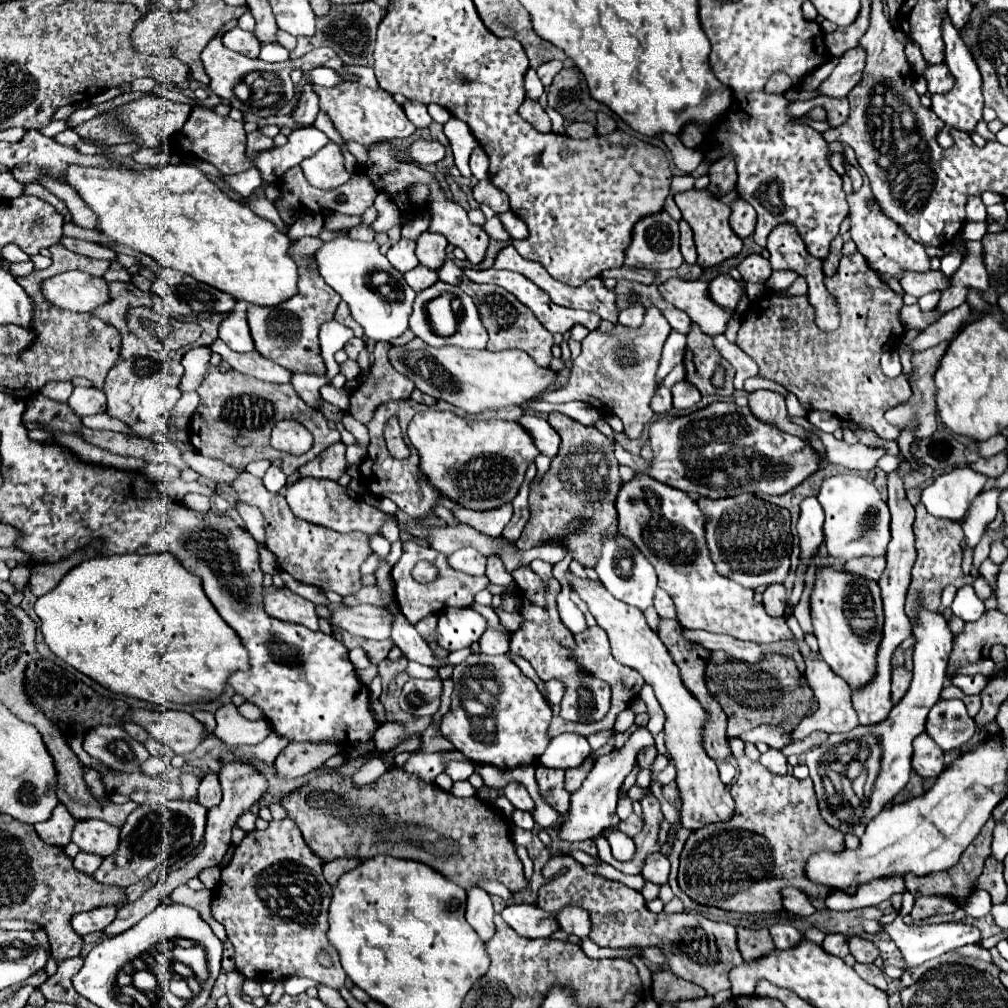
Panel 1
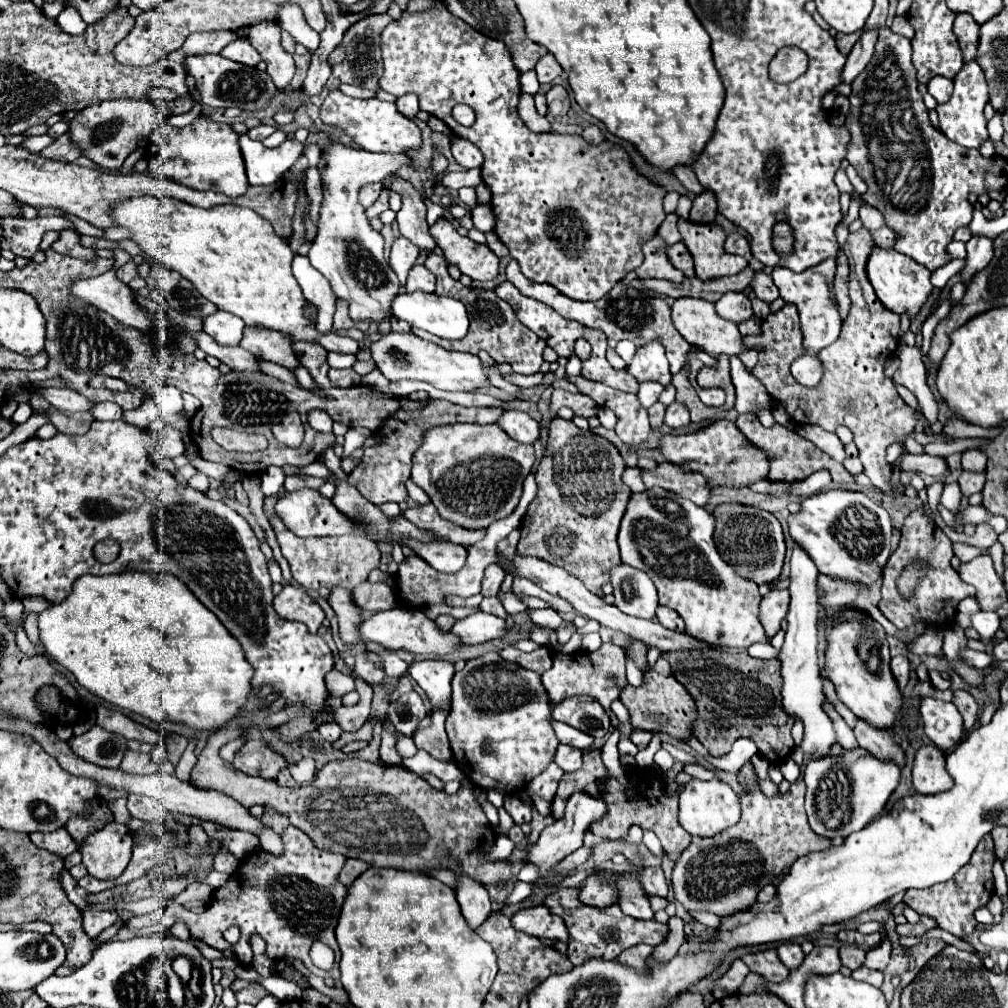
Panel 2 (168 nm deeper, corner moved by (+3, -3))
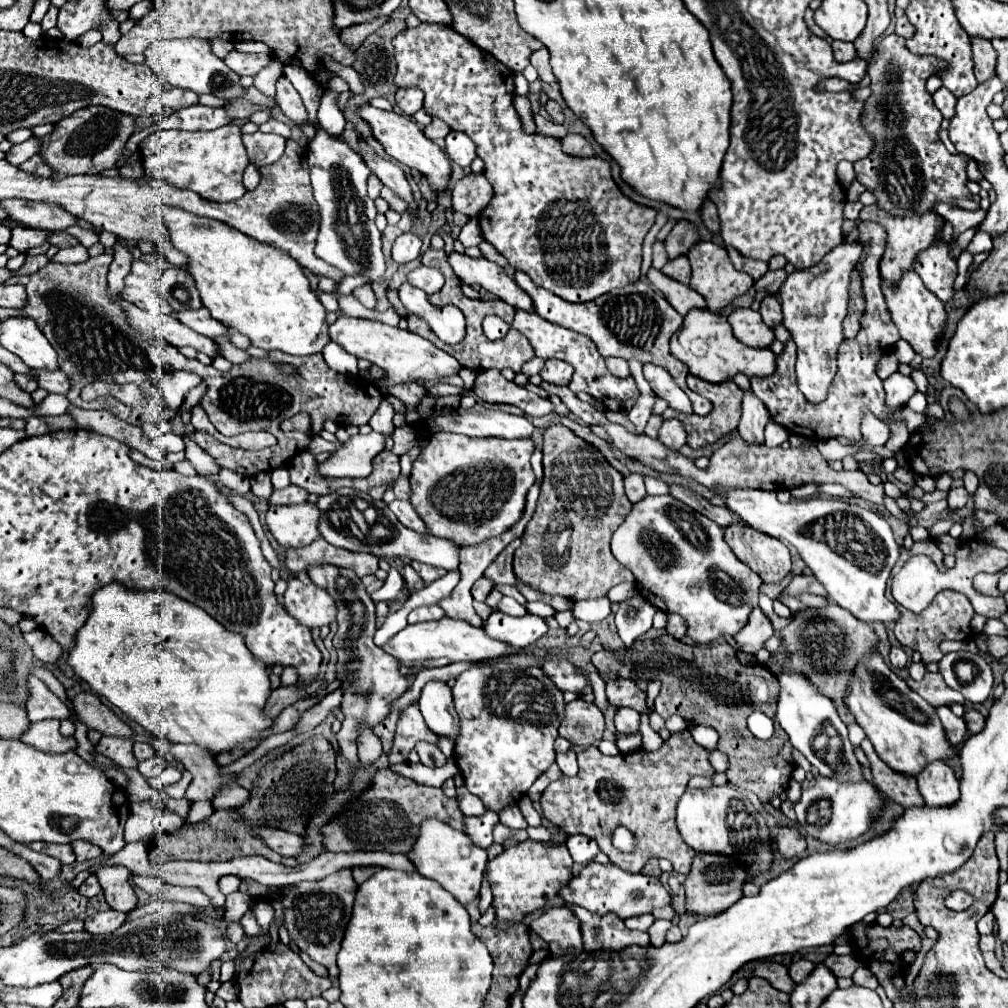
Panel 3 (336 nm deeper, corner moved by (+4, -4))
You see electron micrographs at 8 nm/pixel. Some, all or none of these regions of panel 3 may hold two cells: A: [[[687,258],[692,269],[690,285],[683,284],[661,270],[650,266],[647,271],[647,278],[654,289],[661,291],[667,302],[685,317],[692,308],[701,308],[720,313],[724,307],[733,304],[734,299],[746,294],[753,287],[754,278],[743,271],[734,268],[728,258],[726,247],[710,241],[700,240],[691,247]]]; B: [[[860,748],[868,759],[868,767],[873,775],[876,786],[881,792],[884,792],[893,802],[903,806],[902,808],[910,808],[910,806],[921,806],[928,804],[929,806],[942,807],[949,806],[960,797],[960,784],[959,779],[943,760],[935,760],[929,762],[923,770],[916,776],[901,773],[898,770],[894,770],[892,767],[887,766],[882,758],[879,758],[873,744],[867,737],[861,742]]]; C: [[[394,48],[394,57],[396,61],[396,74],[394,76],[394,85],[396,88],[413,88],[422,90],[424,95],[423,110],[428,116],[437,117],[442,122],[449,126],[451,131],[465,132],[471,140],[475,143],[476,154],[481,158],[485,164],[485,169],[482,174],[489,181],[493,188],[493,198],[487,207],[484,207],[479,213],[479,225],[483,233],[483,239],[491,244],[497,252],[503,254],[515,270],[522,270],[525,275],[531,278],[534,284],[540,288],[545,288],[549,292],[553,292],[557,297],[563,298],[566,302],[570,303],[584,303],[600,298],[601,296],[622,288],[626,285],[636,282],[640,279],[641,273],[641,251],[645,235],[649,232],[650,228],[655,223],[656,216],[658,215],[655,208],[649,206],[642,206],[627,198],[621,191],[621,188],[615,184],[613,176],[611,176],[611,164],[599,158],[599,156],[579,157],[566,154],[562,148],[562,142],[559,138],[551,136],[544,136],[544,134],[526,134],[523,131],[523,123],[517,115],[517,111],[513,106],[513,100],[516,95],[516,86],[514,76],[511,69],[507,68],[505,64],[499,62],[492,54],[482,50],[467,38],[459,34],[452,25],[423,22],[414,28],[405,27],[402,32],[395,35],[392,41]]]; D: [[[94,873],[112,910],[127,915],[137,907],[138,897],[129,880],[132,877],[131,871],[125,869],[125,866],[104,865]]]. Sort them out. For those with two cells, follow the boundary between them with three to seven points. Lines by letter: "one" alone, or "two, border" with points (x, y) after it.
A: two, border (689, 287), (692, 287), (703, 298), (708, 308)
B: two, border (915, 776), (918, 792), (925, 803)
C: one
D: one

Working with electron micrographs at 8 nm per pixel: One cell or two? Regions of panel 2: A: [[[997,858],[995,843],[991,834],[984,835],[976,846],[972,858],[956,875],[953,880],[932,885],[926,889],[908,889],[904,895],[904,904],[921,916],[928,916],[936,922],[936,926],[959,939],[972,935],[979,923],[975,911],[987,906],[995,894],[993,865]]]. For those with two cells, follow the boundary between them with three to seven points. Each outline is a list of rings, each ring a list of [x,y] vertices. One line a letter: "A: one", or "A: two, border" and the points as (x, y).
A: one

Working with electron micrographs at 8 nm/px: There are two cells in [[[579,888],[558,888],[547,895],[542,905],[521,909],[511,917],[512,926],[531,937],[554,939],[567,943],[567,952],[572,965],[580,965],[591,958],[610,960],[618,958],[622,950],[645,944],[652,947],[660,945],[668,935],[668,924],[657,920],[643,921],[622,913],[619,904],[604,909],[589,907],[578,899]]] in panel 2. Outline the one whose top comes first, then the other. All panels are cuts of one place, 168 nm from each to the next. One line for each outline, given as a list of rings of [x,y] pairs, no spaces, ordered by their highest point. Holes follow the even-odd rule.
[[[558,888],[551,895],[547,895],[543,901],[547,909],[554,915],[558,915],[569,931],[567,952],[572,965],[580,965],[591,958],[610,960],[618,958],[622,950],[629,949],[636,945],[645,944],[652,947],[660,945],[668,935],[668,924],[662,924],[657,920],[643,921],[634,919],[622,913],[619,904],[610,905],[604,909],[589,907],[578,899],[579,888]]]
[[[546,905],[521,909],[511,917],[512,926],[531,937],[554,939],[568,944],[569,931],[558,915],[554,915]]]

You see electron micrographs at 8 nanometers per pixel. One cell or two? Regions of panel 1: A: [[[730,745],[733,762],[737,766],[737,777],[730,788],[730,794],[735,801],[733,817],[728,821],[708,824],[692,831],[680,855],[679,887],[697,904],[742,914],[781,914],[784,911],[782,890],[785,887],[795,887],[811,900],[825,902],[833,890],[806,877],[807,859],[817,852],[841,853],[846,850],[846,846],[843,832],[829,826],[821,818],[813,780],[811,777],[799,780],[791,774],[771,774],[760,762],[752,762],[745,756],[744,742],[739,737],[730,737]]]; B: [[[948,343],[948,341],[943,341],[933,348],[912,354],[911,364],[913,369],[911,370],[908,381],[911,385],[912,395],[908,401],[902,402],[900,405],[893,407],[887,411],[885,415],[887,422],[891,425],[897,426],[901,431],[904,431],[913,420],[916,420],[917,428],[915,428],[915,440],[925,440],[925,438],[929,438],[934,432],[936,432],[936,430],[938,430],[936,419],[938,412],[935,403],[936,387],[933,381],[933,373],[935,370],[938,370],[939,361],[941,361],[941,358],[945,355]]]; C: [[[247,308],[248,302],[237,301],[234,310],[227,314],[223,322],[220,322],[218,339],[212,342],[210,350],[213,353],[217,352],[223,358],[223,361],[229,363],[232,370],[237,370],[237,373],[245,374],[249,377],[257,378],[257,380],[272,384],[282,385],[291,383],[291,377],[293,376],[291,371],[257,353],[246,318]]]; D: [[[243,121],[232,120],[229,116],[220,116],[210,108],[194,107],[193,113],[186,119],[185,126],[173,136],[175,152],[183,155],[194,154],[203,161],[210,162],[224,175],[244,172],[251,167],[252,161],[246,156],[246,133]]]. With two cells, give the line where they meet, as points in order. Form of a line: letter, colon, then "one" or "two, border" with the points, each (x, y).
A: one
B: one
C: two, border (218, 339), (235, 351), (255, 351)
D: one

